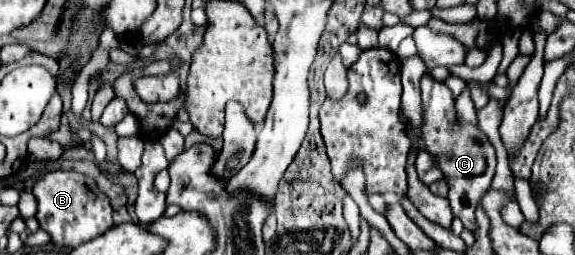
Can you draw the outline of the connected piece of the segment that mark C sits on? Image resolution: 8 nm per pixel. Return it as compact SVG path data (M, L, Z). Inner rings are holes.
M424 73L420 87L422 87L422 107L424 107L424 137L422 137L424 149L434 155L440 169L444 171L444 179L450 187L448 199L452 205L452 213L462 219L464 227L474 231L476 205L482 199L486 187L490 187L490 179L494 177L496 169L494 147L478 127L458 125L454 97L442 81L432 79L430 73Z

